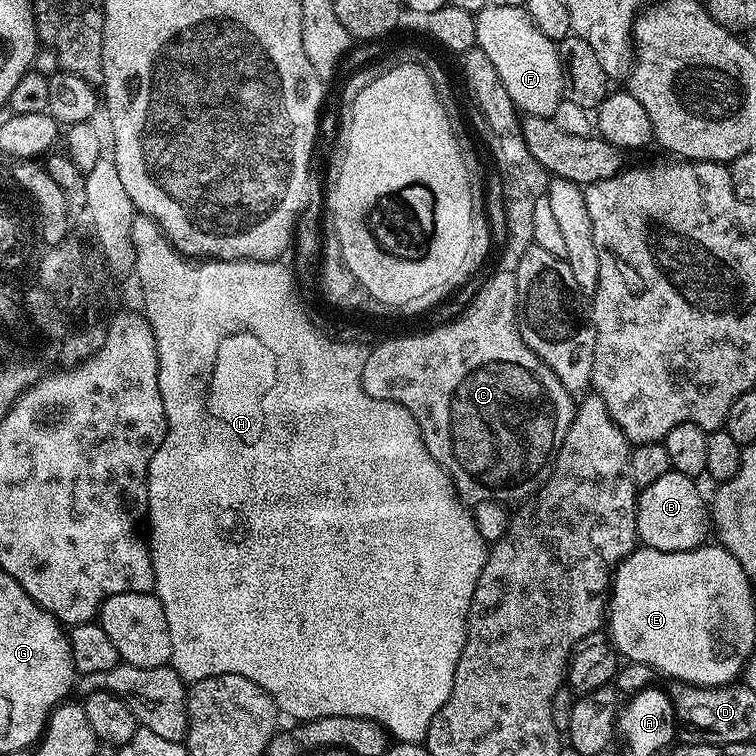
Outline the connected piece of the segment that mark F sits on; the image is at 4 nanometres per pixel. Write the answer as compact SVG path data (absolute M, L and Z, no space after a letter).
M490 6L475 13L476 47L482 49L486 58L498 70L506 94L515 102L524 116L555 117L561 100L562 66L558 62L557 41L546 38L530 18L524 6Z

